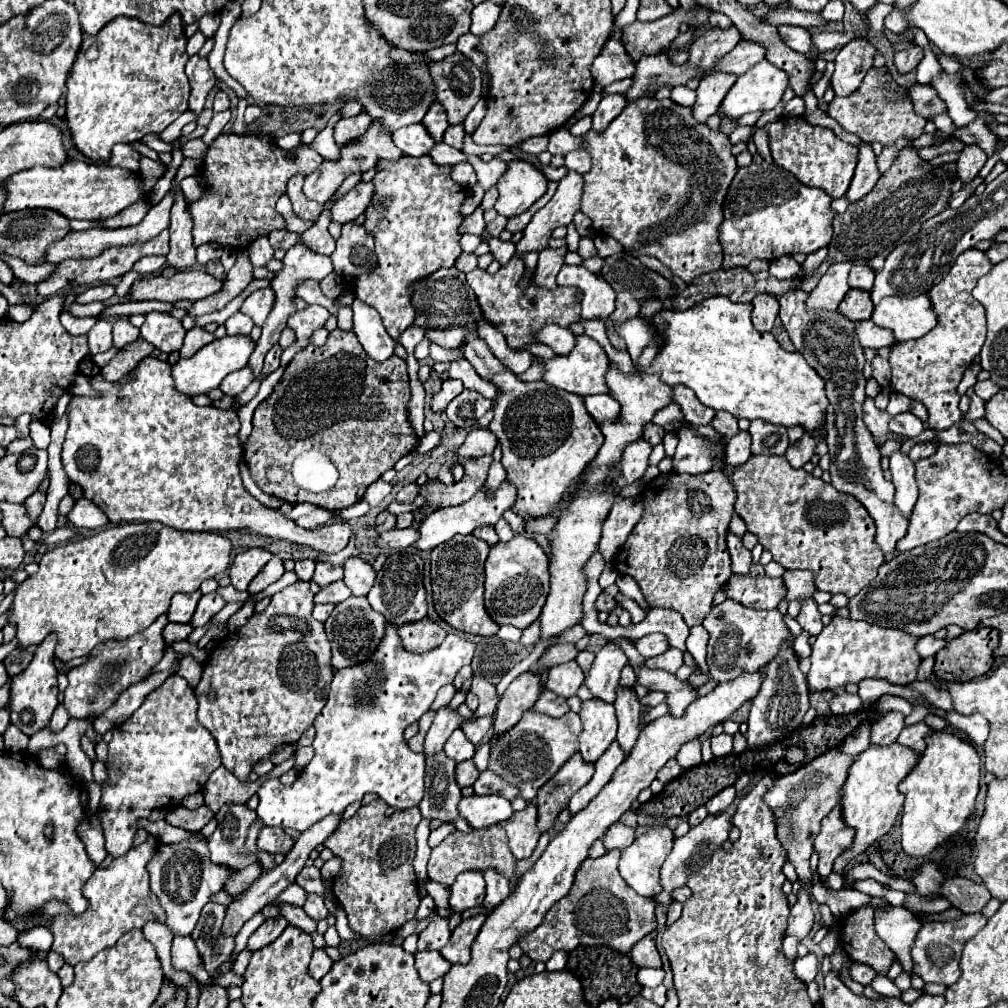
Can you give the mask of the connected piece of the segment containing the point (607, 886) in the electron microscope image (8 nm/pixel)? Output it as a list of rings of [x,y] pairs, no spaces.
[[[609,850],[605,856],[583,860],[575,872],[571,892],[547,910],[543,922],[535,930],[525,932],[519,938],[523,954],[535,962],[547,962],[553,952],[571,952],[577,946],[609,946],[627,954],[633,944],[653,932],[657,928],[653,900],[639,896],[633,888],[627,888],[627,882],[619,876],[617,864],[619,850]]]

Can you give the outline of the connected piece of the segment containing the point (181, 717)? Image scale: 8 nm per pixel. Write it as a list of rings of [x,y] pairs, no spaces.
[[[179,674],[169,676],[157,690],[153,690],[139,710],[133,716],[113,730],[113,740],[109,742],[109,756],[107,756],[107,772],[109,782],[103,786],[101,796],[101,826],[105,832],[105,846],[107,852],[117,858],[123,856],[131,848],[133,834],[137,832],[137,820],[147,818],[153,808],[173,808],[179,806],[181,800],[193,792],[201,792],[209,774],[221,766],[219,748],[215,738],[207,728],[203,728],[197,720],[197,700],[195,692],[187,684],[185,678]]]

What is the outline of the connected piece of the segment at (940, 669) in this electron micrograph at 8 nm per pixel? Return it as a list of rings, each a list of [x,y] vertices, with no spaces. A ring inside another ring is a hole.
[[[979,626],[947,640],[935,654],[935,674],[943,680],[973,680],[993,666],[993,650],[999,646],[995,628]]]

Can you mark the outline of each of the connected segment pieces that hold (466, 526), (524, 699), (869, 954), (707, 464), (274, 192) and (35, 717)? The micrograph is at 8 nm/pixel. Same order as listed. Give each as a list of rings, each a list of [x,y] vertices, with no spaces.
[[[503,480],[501,486],[495,488],[495,490],[489,490],[483,484],[483,488],[479,488],[479,492],[471,500],[467,500],[467,502],[463,502],[459,506],[447,506],[447,508],[441,508],[441,510],[429,514],[425,518],[425,522],[419,524],[419,534],[421,536],[415,542],[415,548],[433,550],[435,546],[447,542],[455,534],[471,534],[481,524],[495,524],[503,516],[503,512],[511,508],[511,504],[515,504],[515,486],[511,482]]]
[[[527,672],[517,676],[505,690],[505,694],[499,700],[497,716],[495,716],[495,734],[503,734],[509,728],[513,728],[521,714],[529,708],[533,708],[535,700],[541,692],[541,676],[535,672]]]
[[[871,898],[869,904],[839,918],[839,946],[843,952],[861,964],[871,966],[877,974],[885,976],[895,962],[895,954],[883,944],[875,932],[877,910],[887,910],[891,904],[885,898]]]
[[[691,426],[679,430],[679,444],[673,456],[673,470],[679,474],[701,474],[711,470],[713,452],[707,450],[709,444],[725,444],[723,436],[717,434],[711,426]]]
[[[227,132],[219,134],[203,160],[205,192],[197,202],[189,204],[195,222],[195,246],[205,242],[219,242],[223,246],[233,246],[235,250],[245,250],[255,238],[267,236],[271,230],[285,228],[285,220],[277,214],[275,204],[285,192],[287,180],[293,174],[307,176],[323,162],[323,158],[307,146],[299,146],[293,152],[297,160],[289,160],[287,150],[273,142],[261,138],[257,140],[255,136],[237,136]]]
[[[49,634],[35,650],[33,654],[33,660],[29,662],[29,666],[19,672],[17,676],[11,676],[9,678],[9,684],[11,684],[11,700],[9,700],[9,712],[11,712],[11,724],[15,724],[21,732],[25,734],[35,734],[37,730],[45,728],[49,724],[49,718],[55,710],[55,706],[58,705],[58,671],[55,668],[55,650],[57,646],[57,638],[55,634]]]

